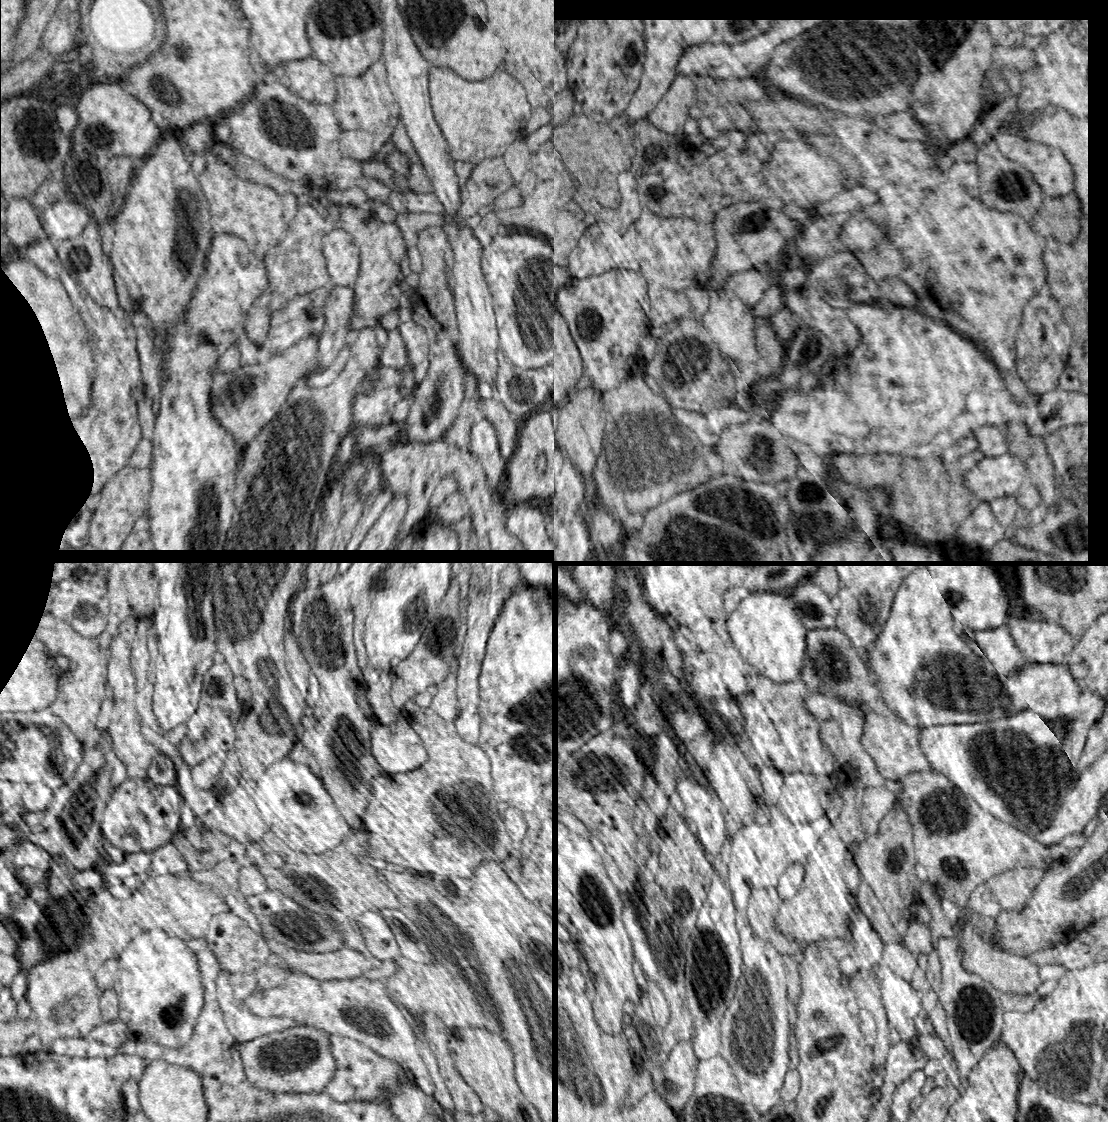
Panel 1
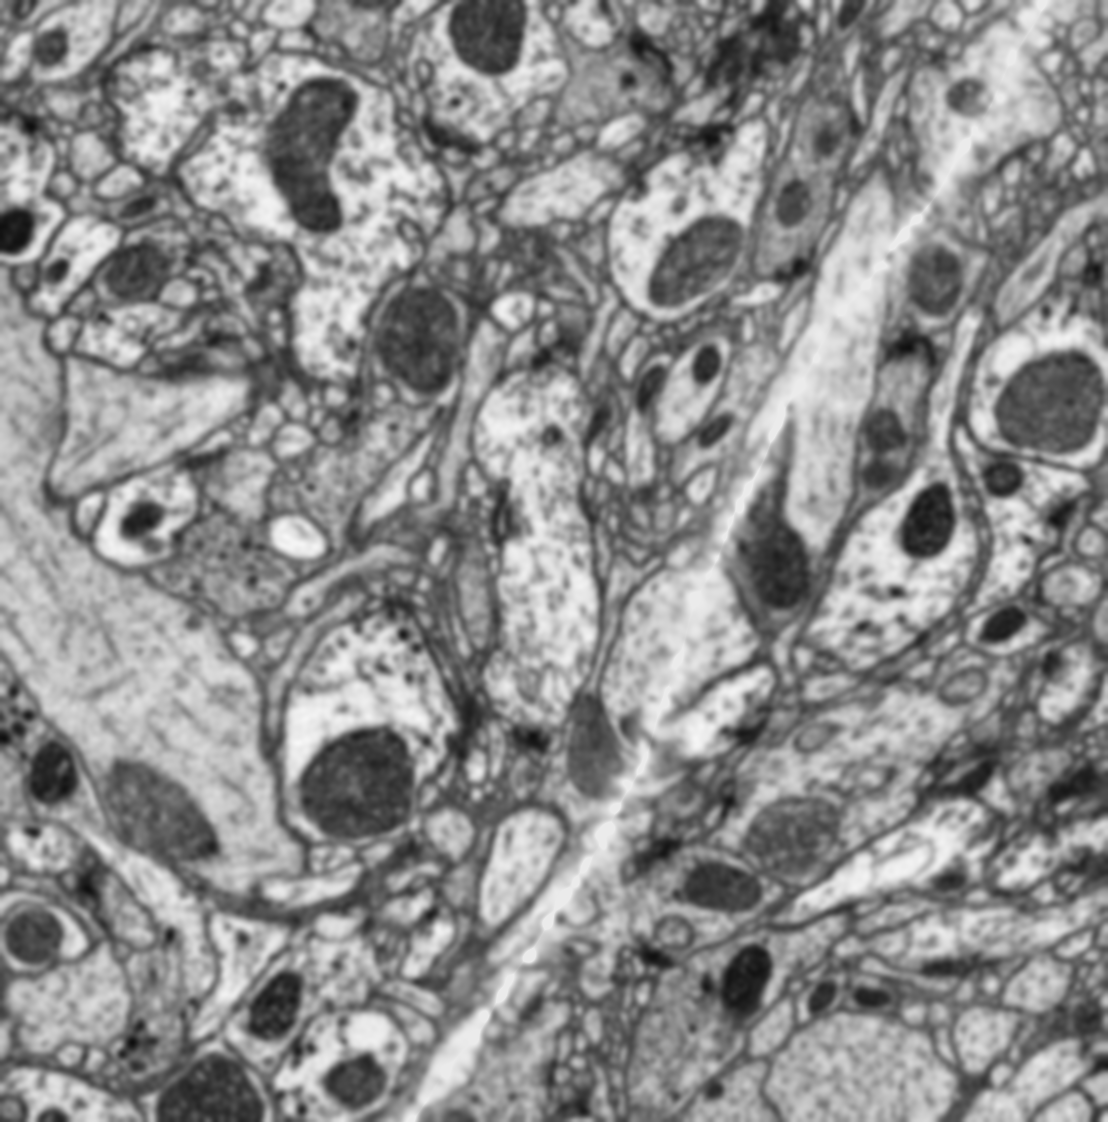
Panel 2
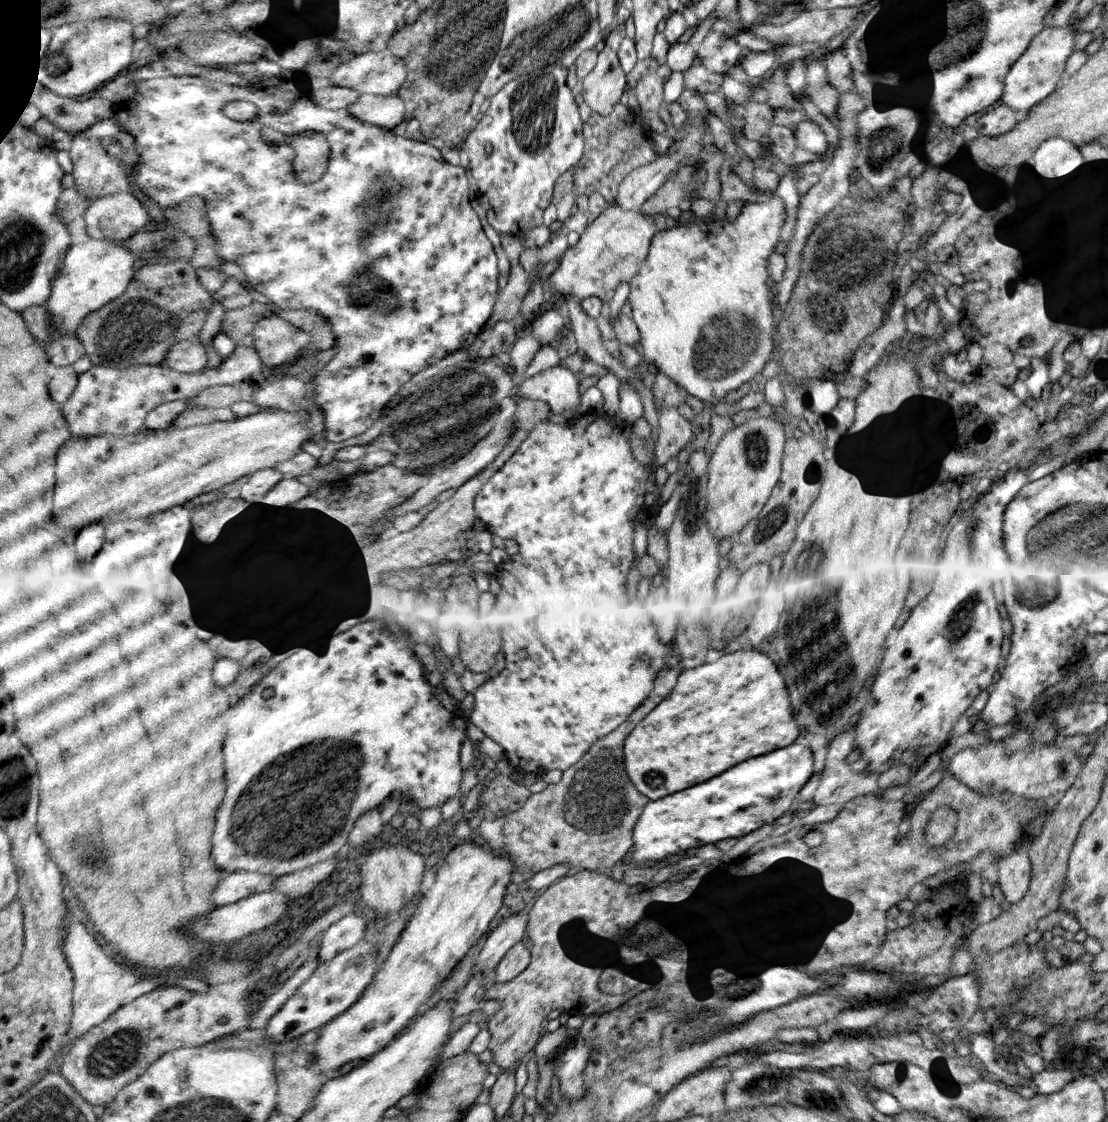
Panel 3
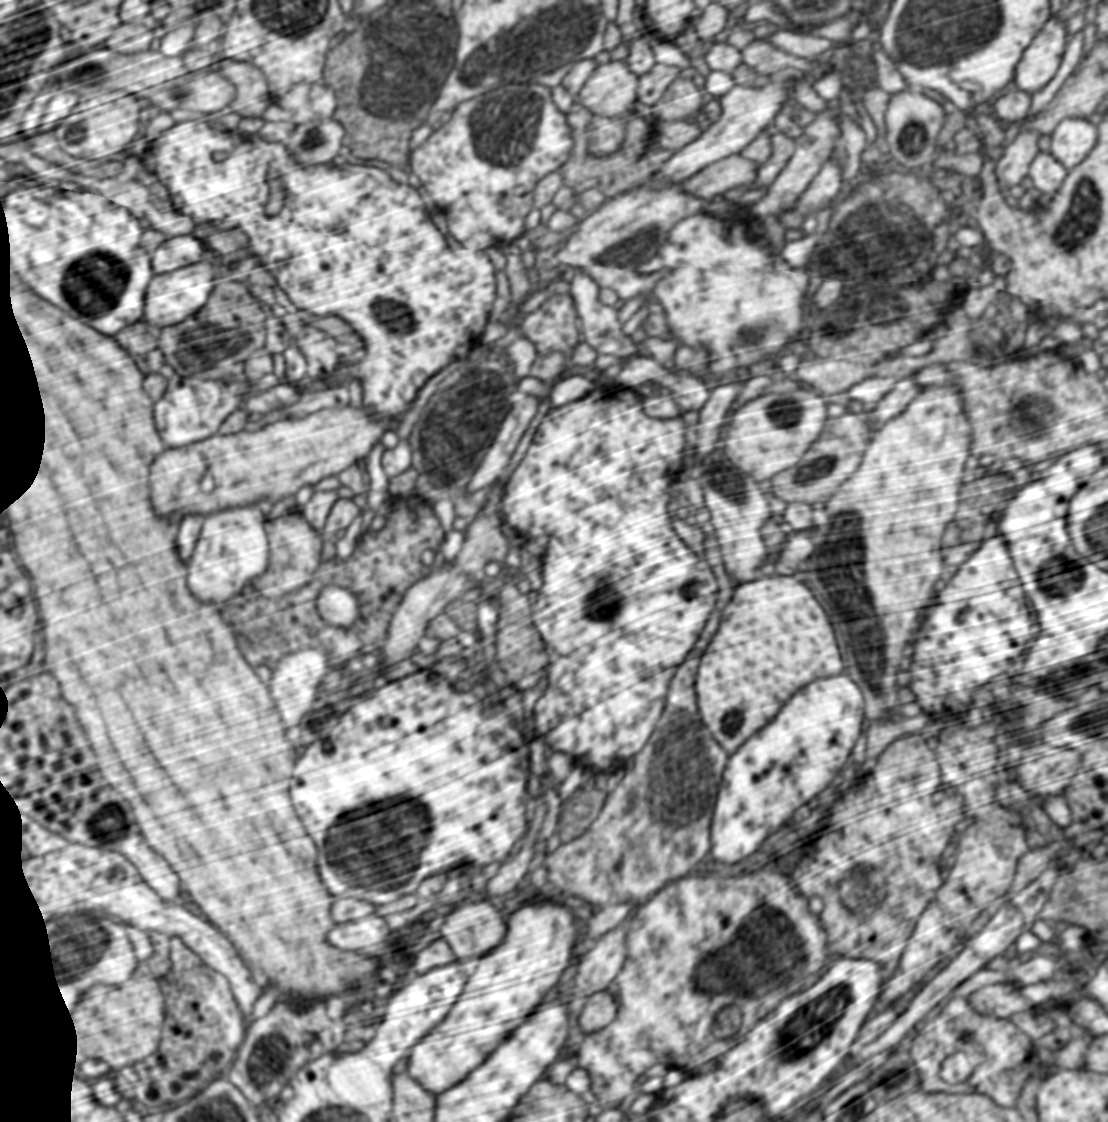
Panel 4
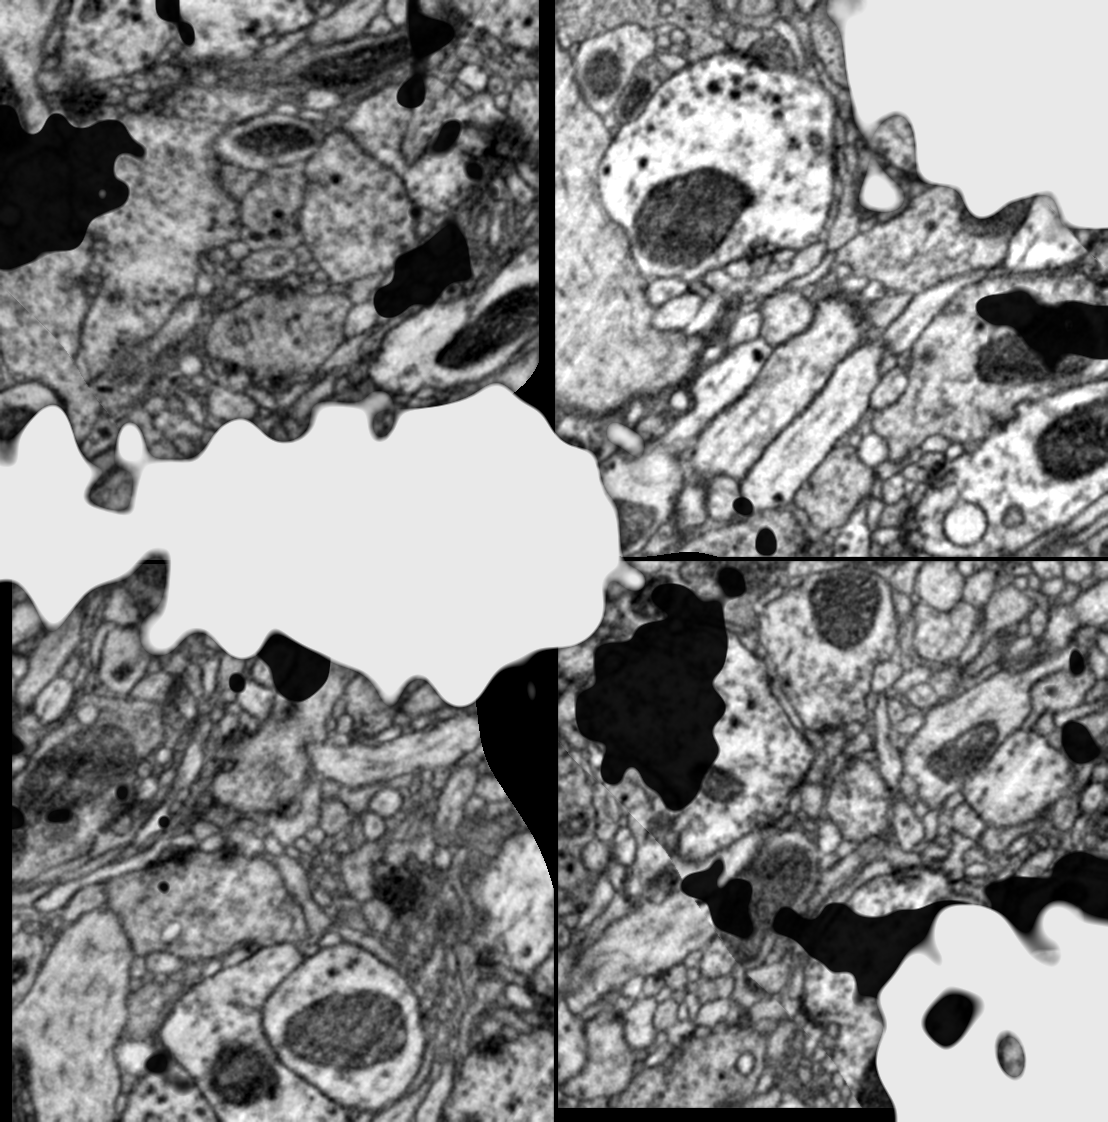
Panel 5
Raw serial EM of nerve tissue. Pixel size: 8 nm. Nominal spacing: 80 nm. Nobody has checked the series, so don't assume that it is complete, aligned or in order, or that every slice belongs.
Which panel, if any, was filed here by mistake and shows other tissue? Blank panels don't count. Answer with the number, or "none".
1

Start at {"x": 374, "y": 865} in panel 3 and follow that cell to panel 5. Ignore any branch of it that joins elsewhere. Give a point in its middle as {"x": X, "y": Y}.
{"x": 786, "y": 315}

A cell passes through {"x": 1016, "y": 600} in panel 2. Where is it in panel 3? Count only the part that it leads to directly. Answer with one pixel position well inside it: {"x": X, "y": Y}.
{"x": 987, "y": 770}

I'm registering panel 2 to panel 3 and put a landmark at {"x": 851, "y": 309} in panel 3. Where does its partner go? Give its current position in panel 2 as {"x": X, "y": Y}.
{"x": 817, "y": 196}

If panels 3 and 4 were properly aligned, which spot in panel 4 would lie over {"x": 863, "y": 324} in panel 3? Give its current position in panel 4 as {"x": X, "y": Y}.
{"x": 923, "y": 316}

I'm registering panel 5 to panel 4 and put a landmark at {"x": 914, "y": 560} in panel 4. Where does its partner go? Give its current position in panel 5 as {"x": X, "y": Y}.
{"x": 87, "y": 1077}

